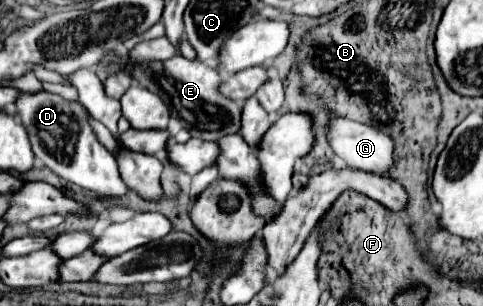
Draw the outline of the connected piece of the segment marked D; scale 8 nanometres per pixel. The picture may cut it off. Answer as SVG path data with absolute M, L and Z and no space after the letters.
M46 90L38 94L22 92L16 110L22 126L30 136L34 156L42 160L52 172L72 184L78 184L86 190L94 190L98 198L108 202L118 202L126 196L128 188L120 178L118 164L114 156L106 152L102 144L98 144L98 138L92 134L92 128L88 124L88 110L80 102L70 104L64 98Z

